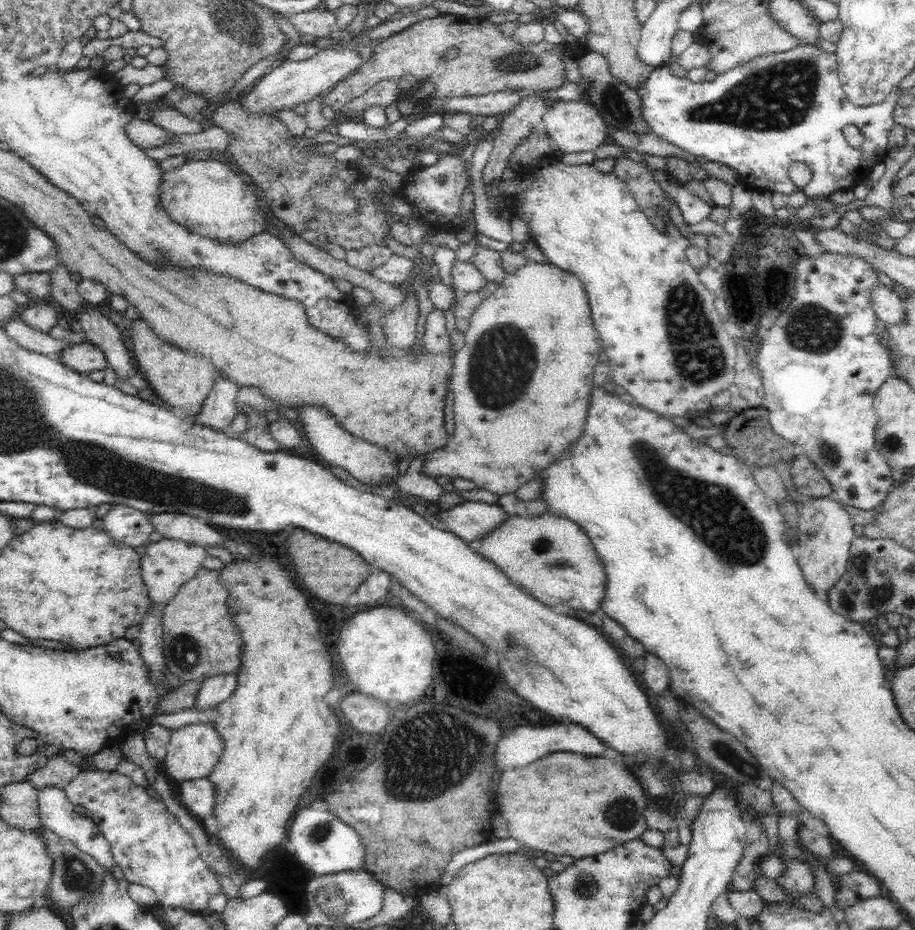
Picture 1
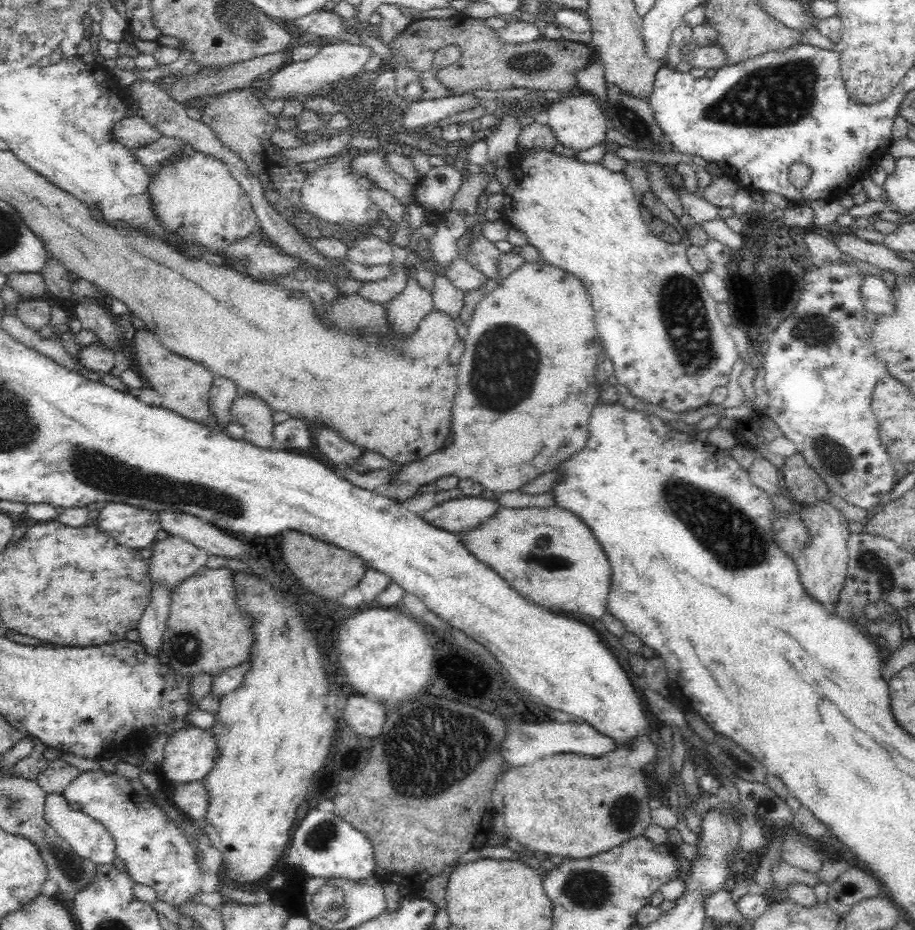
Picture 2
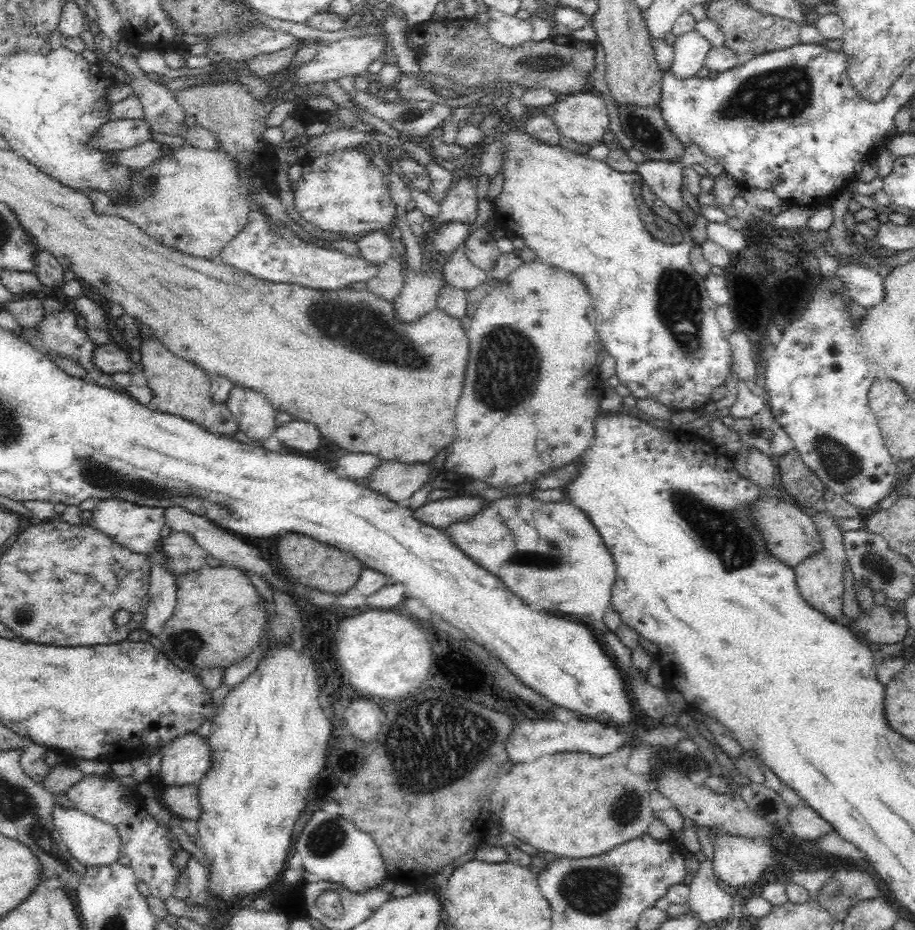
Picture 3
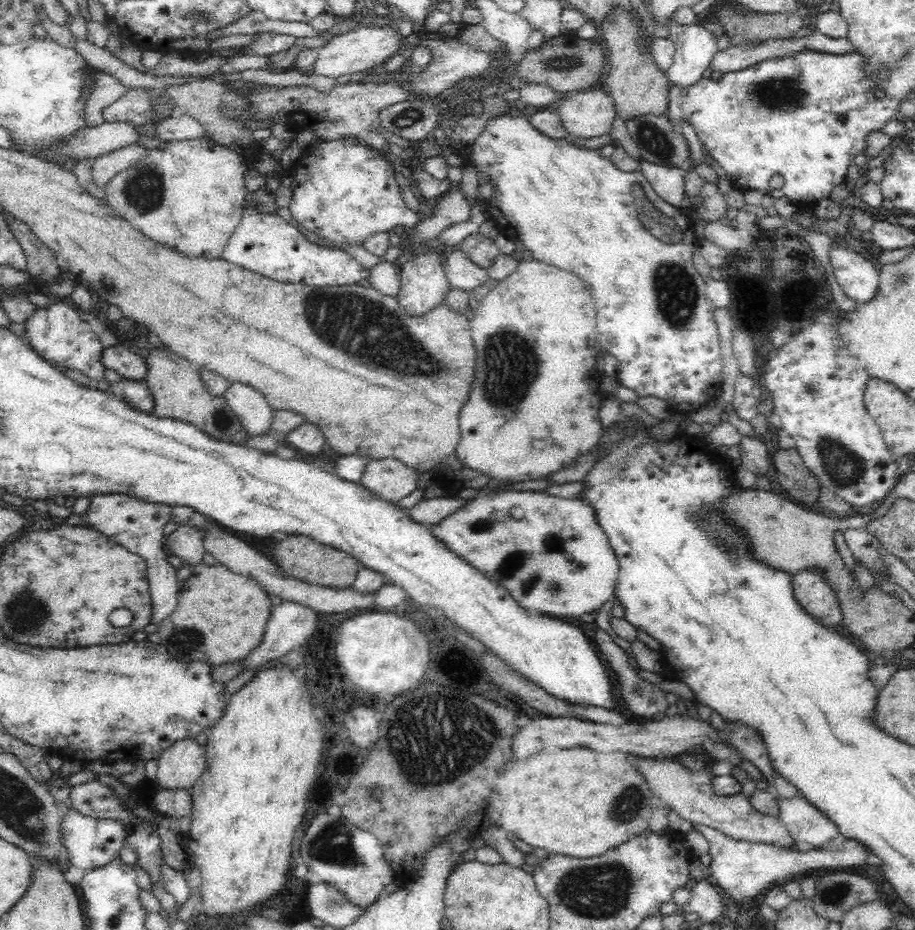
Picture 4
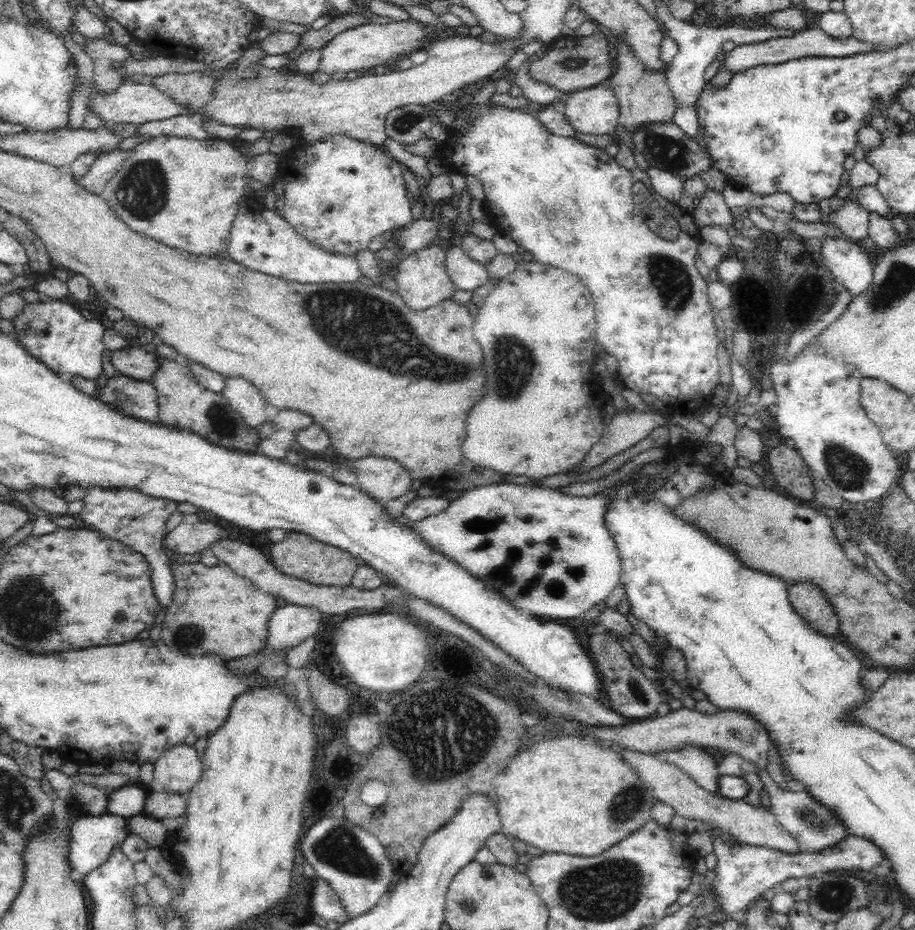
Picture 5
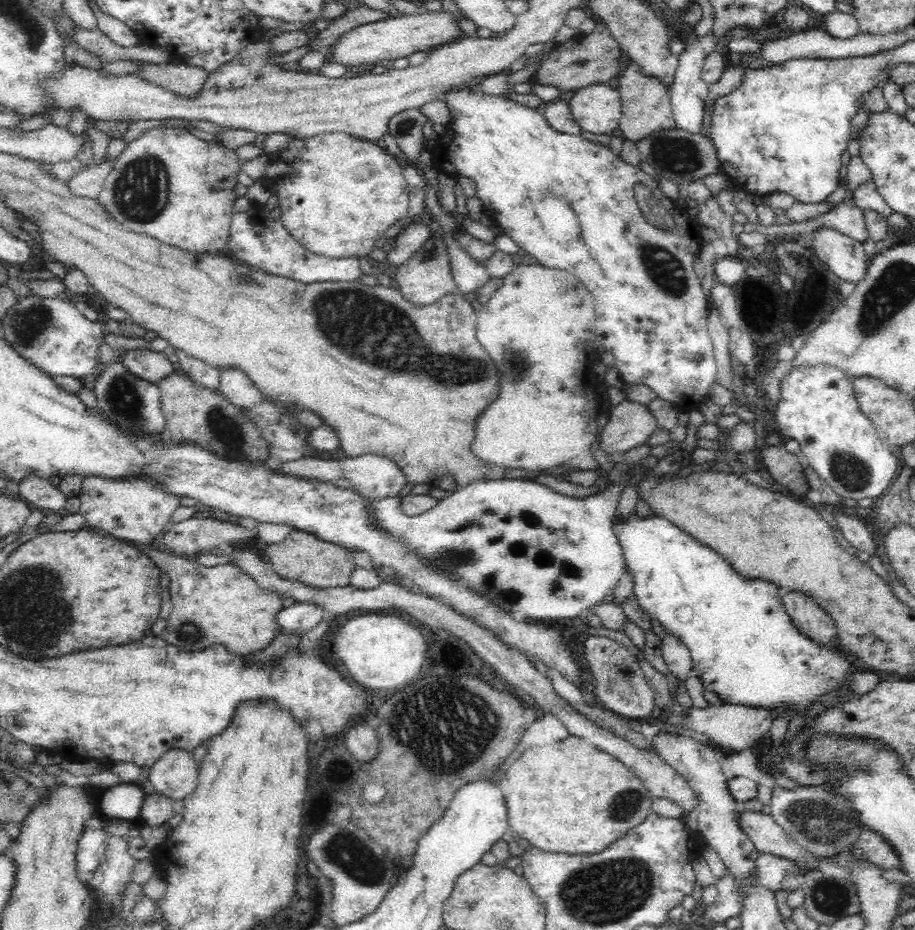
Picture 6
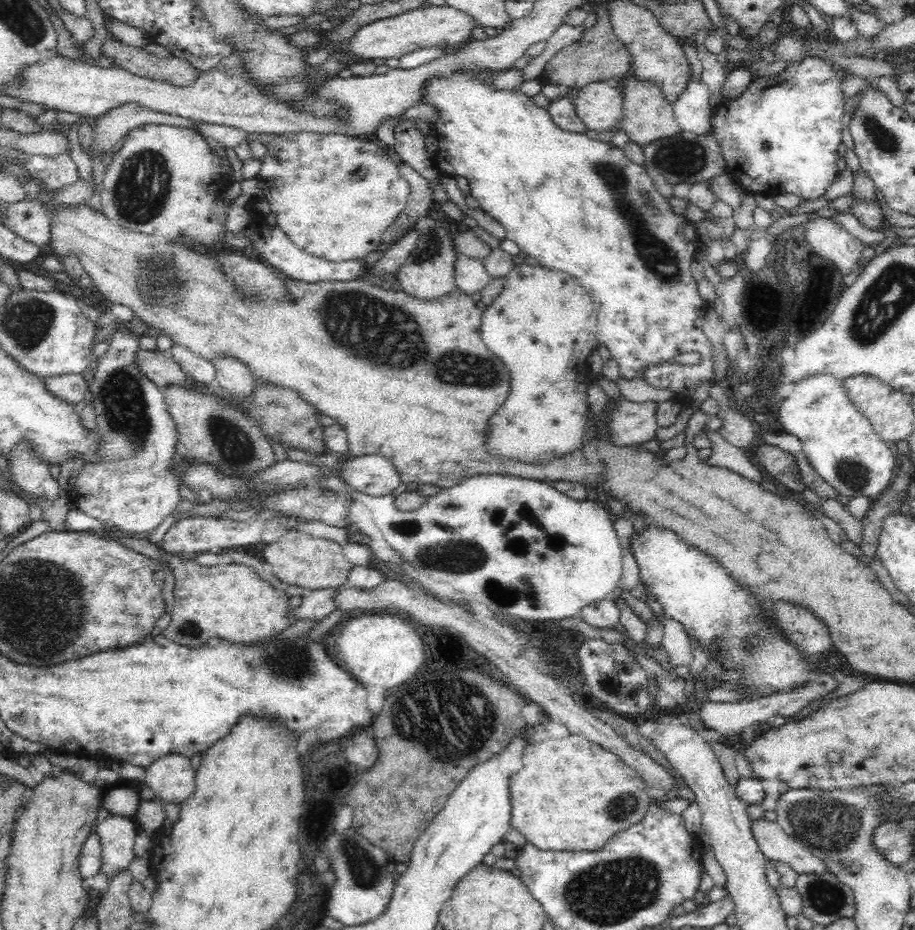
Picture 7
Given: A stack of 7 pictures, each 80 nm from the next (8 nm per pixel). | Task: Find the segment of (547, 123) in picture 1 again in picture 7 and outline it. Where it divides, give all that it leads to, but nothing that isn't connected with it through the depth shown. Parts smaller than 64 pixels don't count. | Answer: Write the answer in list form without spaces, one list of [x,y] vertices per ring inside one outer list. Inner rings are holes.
[[[594,81],[573,91],[574,112],[588,130],[615,131],[623,115],[623,96],[617,82]]]

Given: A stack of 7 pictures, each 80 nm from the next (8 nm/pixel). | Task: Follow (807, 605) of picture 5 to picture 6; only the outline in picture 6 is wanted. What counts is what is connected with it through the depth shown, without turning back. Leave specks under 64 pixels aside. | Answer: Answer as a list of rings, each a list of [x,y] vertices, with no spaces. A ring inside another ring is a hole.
[[[792,590],[782,597],[782,604],[801,634],[810,640],[828,644],[837,636],[834,619],[813,598]]]

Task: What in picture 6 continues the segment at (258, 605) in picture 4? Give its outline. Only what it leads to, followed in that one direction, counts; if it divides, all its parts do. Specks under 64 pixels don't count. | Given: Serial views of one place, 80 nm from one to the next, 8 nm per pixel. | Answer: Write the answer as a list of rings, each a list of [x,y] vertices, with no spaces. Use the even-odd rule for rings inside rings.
[[[141,548],[140,550],[150,560],[153,560],[161,570],[165,570],[170,577],[169,594],[172,608],[168,619],[166,619],[166,626],[160,634],[168,644],[180,646],[180,648],[192,650],[192,652],[200,652],[202,648],[208,648],[212,644],[222,644],[222,646],[226,646],[226,651],[230,654],[246,656],[246,654],[265,649],[278,635],[278,627],[276,627],[274,618],[283,608],[283,597],[278,593],[266,591],[266,589],[262,590],[262,587],[256,584],[251,576],[246,576],[244,571],[240,571],[240,567],[224,561],[219,565],[206,567],[190,557],[176,557],[148,548]]]

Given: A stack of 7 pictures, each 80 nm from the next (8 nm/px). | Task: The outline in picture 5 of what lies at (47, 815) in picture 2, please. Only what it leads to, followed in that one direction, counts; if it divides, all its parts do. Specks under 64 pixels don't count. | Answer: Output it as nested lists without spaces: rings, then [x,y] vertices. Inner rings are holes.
[[[80,814],[70,819],[68,827],[70,827],[70,836],[68,836],[69,864],[72,869],[78,870],[83,875],[104,864],[114,848],[120,847],[123,840],[131,833],[125,817],[110,814],[99,817]]]

